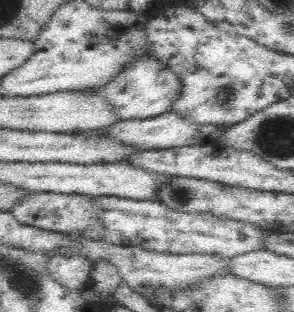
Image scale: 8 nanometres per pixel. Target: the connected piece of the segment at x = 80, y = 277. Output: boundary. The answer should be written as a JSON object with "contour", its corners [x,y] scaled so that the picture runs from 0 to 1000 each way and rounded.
{"contour":[[[173,817],[160,859],[201,897],[204,913],[231,926],[282,929],[286,907],[303,891],[316,840],[279,821],[218,824]]]}

